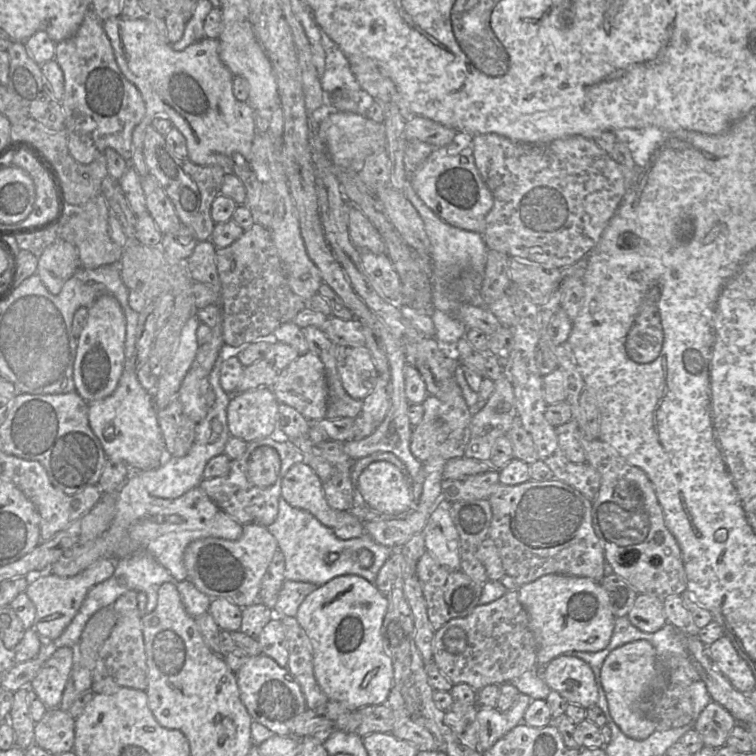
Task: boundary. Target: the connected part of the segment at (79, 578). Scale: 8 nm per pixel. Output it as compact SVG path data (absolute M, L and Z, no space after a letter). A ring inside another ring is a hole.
M100 559L91 566L70 577L59 577L53 574L41 575L30 581L25 594L33 602L36 618L33 629L44 640L56 640L78 613L88 592L97 584L111 578L115 572L116 561Z

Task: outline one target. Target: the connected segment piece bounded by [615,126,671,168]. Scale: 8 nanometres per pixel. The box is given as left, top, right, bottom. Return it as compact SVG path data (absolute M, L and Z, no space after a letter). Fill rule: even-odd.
M654 126L621 129L615 133L618 141L629 148L633 162L639 168L644 168L648 164L656 149L671 134Z

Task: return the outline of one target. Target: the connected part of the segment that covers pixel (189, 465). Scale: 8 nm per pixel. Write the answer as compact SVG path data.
M216 365L209 375L209 383L216 394L214 405L208 411L206 417L197 423L195 428L195 440L190 452L184 457L169 457L160 467L138 475L150 496L159 499L177 499L196 486L204 479L203 472L206 464L215 456L224 454L225 445L231 438L227 423L227 407L232 395L225 392L219 382L219 365Z

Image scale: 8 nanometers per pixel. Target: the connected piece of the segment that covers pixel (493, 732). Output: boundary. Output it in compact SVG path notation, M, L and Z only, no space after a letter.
M519 693L512 707L505 712L501 712L495 708L478 708L476 719L479 725L479 730L476 750L484 753L514 727L521 724L523 722L524 713L533 700L534 699L528 695Z

